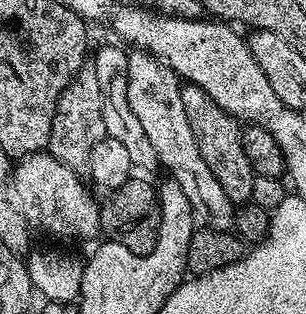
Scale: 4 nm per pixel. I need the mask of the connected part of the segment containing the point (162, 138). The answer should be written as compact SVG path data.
M143 49L128 51L126 97L130 101L130 109L141 122L142 129L154 148L159 166L170 173L169 178L186 194L193 214L199 220L201 218L200 221L205 226L216 231L231 230L235 224L235 204L200 154L182 104L181 88L178 76L151 53Z

